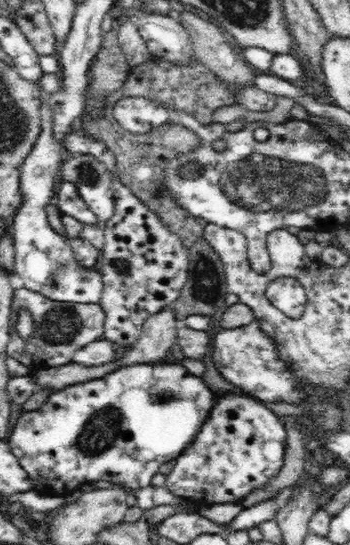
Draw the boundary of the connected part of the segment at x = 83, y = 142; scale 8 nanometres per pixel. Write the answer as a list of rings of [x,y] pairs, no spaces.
[[[83,123],[82,126],[71,124],[62,135],[60,145],[65,152],[73,155],[80,153],[94,156],[105,165],[105,171],[109,173],[115,210],[113,216],[103,223],[102,258],[94,270],[101,273],[104,283],[99,302],[105,315],[102,338],[109,341],[119,355],[123,355],[139,342],[145,319],[179,298],[188,275],[189,249],[177,234],[165,226],[163,219],[124,183],[125,175],[119,168],[117,155],[109,150],[105,141],[91,135]]]

